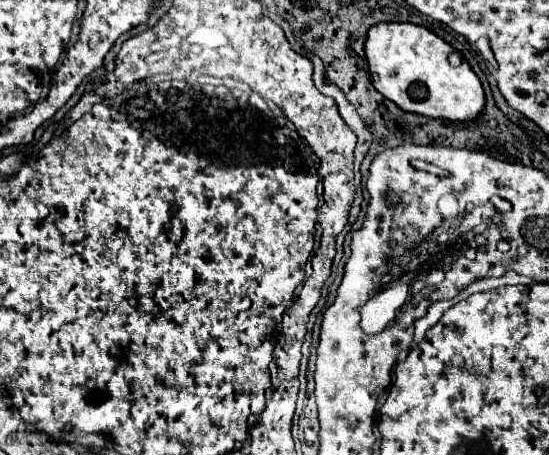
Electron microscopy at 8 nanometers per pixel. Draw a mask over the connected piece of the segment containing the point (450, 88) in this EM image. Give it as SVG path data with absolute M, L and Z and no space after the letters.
M382 22L376 24L368 30L368 38L366 38L366 58L370 64L370 72L378 74L378 80L374 82L374 88L384 94L386 98L390 98L398 108L402 108L404 112L412 112L412 114L422 114L428 118L440 118L440 120L450 120L450 122L468 122L468 120L476 120L486 106L486 96L484 96L484 88L480 78L472 72L470 64L466 60L462 60L460 66L452 66L448 62L450 54L454 54L456 50L442 40L440 36L436 36L434 32L416 26L416 24L408 24L408 22Z

